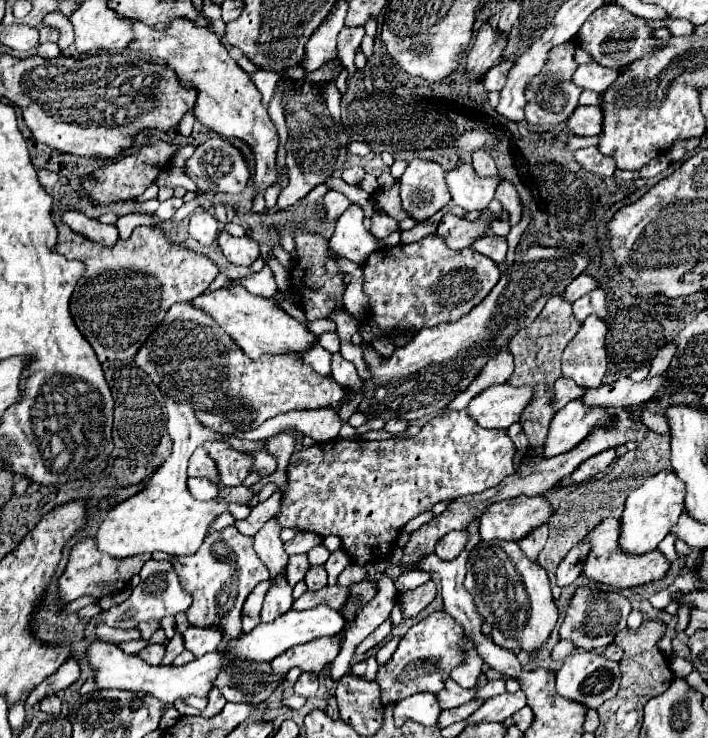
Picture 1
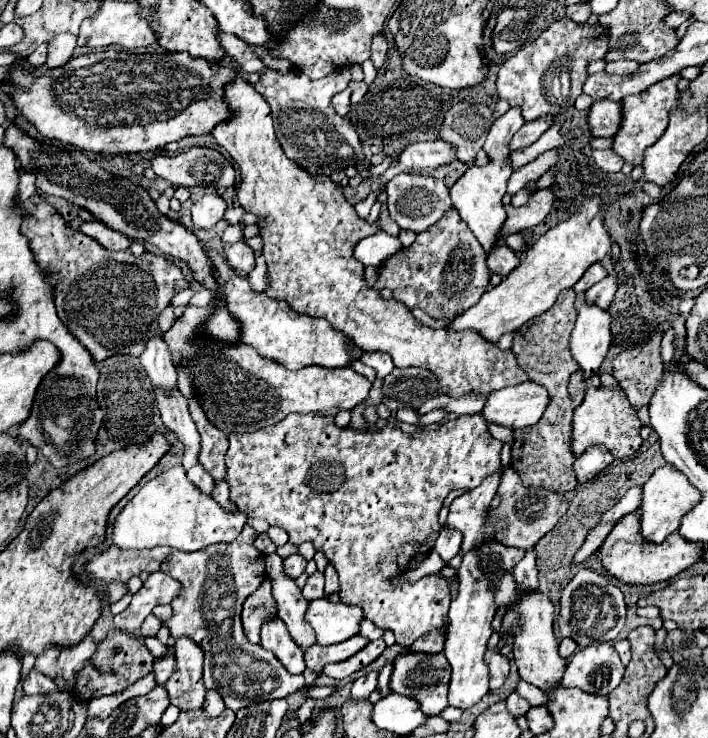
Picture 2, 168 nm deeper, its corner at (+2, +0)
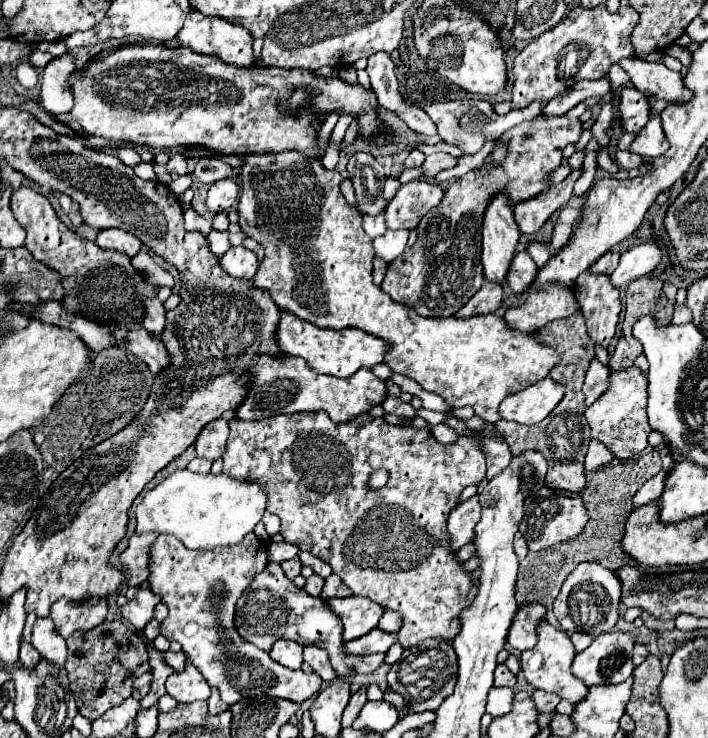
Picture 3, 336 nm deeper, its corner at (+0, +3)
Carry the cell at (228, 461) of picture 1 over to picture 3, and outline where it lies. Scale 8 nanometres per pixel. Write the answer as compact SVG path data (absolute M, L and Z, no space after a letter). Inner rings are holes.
M218 418L206 424L202 432L198 434L194 446L196 446L196 456L198 458L208 458L208 460L218 460L222 458L226 450L226 440L228 440L228 420Z

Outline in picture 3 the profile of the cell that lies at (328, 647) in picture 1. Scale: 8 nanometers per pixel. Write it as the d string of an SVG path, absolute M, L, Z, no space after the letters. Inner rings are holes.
M374 628L374 632L368 632L366 636L360 636L358 640L346 642L344 654L366 656L366 654L376 654L376 652L388 652L388 648L394 642L396 642L396 634L386 634L378 628Z

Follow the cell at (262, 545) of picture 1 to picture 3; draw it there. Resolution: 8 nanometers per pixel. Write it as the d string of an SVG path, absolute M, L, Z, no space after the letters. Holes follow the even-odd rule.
M306 644L304 646L304 662L308 662L312 666L312 670L322 678L322 680L332 680L336 674L330 666L328 654L324 648L316 648L314 644Z

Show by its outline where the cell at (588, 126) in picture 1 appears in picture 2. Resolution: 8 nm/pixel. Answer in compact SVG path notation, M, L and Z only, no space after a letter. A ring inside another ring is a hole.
M604 99L590 107L588 123L590 123L594 137L614 137L622 125L620 119L622 119L622 103L620 101L616 103L616 101Z

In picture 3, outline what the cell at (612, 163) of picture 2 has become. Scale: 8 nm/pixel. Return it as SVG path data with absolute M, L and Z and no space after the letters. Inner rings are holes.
M618 150L616 156L614 156L614 162L616 162L620 168L630 170L630 168L638 168L638 166L642 164L642 158L640 158L638 154L628 152L628 150Z

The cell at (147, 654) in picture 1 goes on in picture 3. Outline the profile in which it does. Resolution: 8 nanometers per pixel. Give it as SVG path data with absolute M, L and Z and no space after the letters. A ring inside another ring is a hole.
M114 620L102 622L90 632L76 632L66 640L68 644L68 660L66 672L70 680L70 690L76 698L78 710L90 722L102 716L114 704L126 700L126 696L134 690L134 680L150 670L148 664L148 648L144 636L134 632L128 624Z

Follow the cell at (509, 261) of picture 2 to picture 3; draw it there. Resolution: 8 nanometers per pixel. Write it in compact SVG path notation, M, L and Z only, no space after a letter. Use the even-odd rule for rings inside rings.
M516 252L514 260L510 262L510 272L506 274L506 284L508 284L510 292L518 294L518 292L526 290L532 284L536 272L538 272L538 266L530 258L530 254L528 252Z

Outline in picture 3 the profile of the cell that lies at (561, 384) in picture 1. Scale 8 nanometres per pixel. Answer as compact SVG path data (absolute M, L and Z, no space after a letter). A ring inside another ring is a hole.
M594 358L590 362L590 368L586 372L584 386L582 386L582 392L586 394L586 406L590 406L602 392L606 392L606 388L608 388L608 376L610 376L610 368L602 366Z

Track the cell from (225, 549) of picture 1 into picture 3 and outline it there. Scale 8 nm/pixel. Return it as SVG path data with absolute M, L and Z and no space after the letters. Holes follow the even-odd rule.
M250 532L242 544L216 550L188 550L174 536L160 534L150 552L150 590L168 606L168 618L160 632L172 642L180 642L184 654L202 672L210 686L220 690L222 700L232 706L246 696L276 696L292 702L304 702L314 696L322 678L314 672L290 670L274 662L268 652L242 640L234 626L236 602L252 584L254 576L268 564L266 542Z

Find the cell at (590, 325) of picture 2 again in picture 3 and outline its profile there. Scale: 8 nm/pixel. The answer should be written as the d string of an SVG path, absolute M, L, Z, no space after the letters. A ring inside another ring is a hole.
M584 272L576 280L574 296L586 318L588 336L594 340L594 344L606 348L614 338L618 314L622 308L618 288L610 284L608 276Z

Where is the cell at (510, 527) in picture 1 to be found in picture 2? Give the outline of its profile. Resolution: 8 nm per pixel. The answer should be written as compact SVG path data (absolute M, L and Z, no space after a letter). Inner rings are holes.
M504 471L504 479L500 481L500 507L492 507L494 519L504 519L508 523L506 531L500 531L498 539L504 545L516 545L520 549L532 549L548 531L556 527L562 515L568 511L568 499L560 493L548 491L544 487L524 487L520 477L512 471Z

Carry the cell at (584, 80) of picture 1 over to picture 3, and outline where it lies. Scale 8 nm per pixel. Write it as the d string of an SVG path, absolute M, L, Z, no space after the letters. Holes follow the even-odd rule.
M622 58L620 66L630 76L634 88L664 98L668 102L688 100L690 92L684 86L680 72L672 71L661 62L648 62L640 58Z

